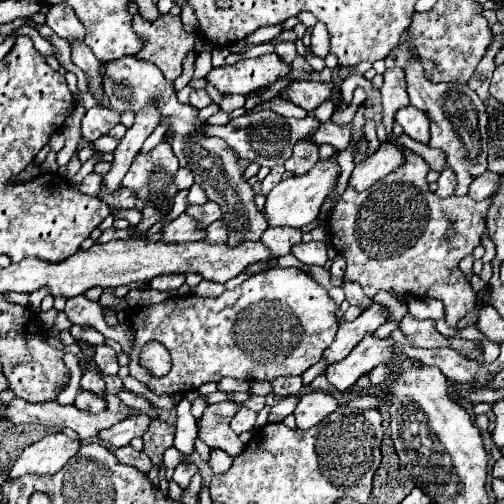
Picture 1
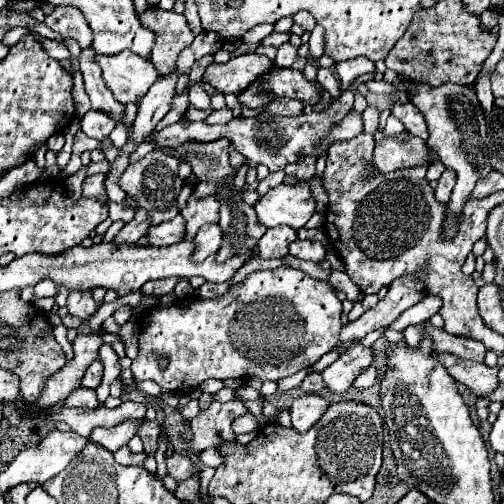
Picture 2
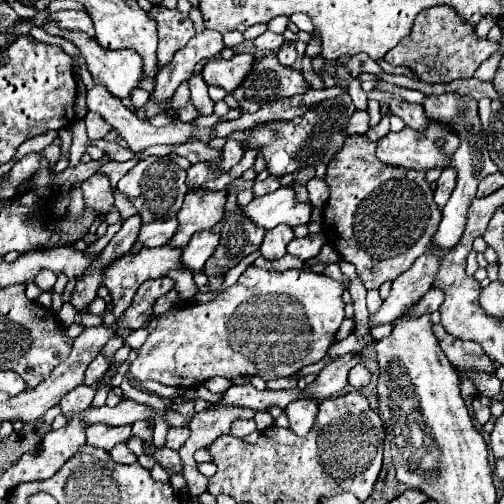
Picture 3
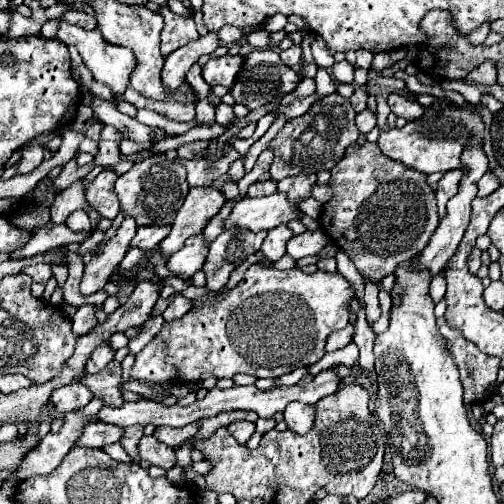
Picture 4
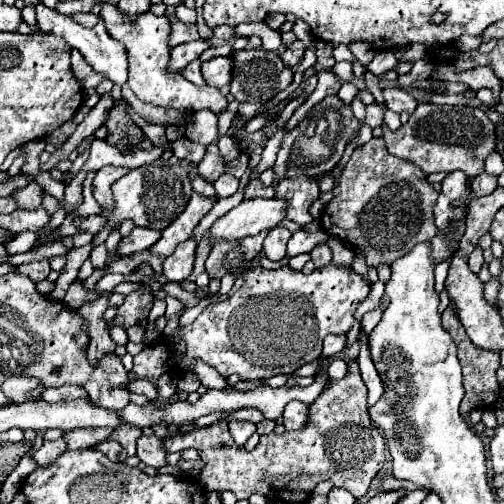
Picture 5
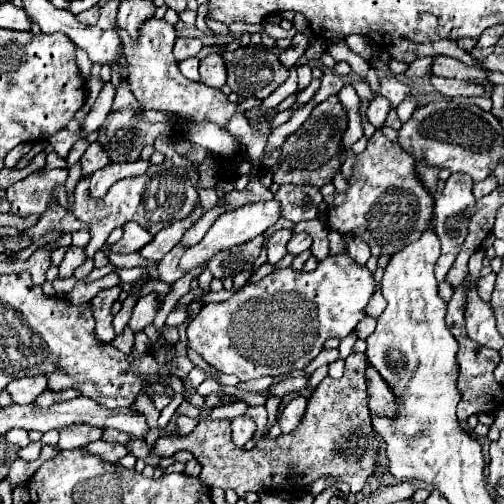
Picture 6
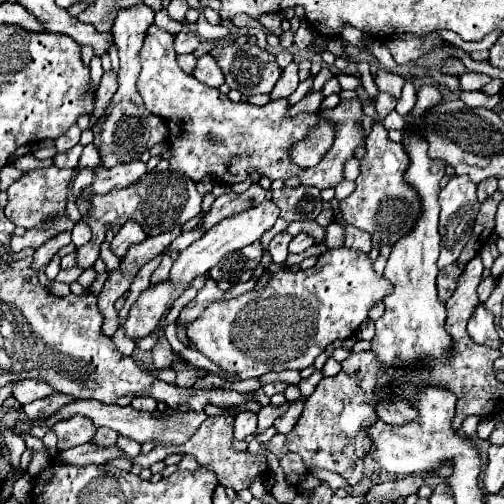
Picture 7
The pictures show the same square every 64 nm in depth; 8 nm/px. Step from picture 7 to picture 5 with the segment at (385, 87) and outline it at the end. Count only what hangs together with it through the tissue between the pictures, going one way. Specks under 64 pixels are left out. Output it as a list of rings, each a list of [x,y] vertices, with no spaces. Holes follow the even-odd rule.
[[[392,84],[384,88],[384,100],[386,100],[388,110],[394,110],[396,114],[400,114],[404,110],[412,114],[414,108],[418,106],[418,102],[414,100],[414,96],[410,92],[406,92],[400,86],[392,86]]]

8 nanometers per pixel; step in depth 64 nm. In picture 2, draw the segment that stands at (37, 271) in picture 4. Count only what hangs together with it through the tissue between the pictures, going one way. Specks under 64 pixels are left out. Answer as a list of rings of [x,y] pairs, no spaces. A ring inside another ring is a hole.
[[[40,280],[40,284],[34,286],[34,294],[36,294],[36,298],[56,296],[56,284],[52,284],[50,280]]]

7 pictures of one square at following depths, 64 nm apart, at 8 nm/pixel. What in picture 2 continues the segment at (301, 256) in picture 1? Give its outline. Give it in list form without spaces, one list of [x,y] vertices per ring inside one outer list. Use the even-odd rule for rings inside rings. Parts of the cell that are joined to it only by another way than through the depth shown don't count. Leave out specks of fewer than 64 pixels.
[[[294,240],[290,244],[290,254],[298,256],[300,260],[312,260],[312,262],[322,262],[326,254],[326,246],[316,240]]]

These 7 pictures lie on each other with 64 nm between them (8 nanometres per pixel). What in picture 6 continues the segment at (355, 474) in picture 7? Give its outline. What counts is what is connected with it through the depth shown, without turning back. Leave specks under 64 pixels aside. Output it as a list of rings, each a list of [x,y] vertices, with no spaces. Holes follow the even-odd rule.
[[[350,354],[344,362],[346,362],[344,376],[342,378],[326,376],[316,386],[314,394],[308,400],[304,420],[290,434],[280,434],[274,440],[262,438],[252,450],[244,450],[244,448],[238,448],[230,438],[230,420],[204,418],[198,422],[194,432],[188,436],[160,436],[152,448],[152,454],[156,454],[158,458],[168,458],[180,450],[188,450],[200,462],[200,466],[202,466],[200,480],[206,486],[222,488],[222,490],[232,488],[240,498],[246,492],[258,492],[258,490],[266,490],[266,492],[296,490],[298,492],[298,490],[306,488],[310,482],[314,482],[326,474],[334,476],[338,482],[348,484],[350,492],[356,494],[356,492],[360,492],[360,488],[364,486],[366,478],[372,474],[374,464],[376,464],[372,460],[372,418],[370,418],[370,408],[368,408],[368,378],[366,378],[366,370],[368,370],[370,362],[368,362],[366,354]]]

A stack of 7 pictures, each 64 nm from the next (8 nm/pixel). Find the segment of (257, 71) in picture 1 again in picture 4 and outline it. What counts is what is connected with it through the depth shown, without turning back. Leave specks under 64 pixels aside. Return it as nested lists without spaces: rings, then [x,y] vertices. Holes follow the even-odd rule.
[[[222,56],[212,58],[202,66],[202,76],[210,86],[226,86],[232,88],[232,82],[236,80],[236,74],[242,66],[242,56]]]

